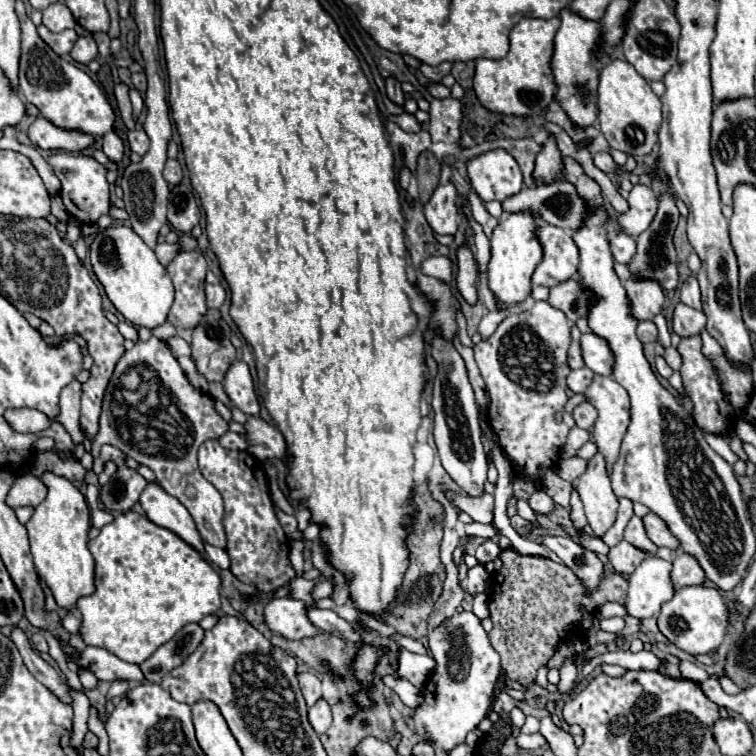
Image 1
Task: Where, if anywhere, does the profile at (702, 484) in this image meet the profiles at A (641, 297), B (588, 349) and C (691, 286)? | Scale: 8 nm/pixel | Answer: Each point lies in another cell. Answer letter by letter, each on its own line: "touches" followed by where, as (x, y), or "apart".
A: touches (630, 301)
B: touches (607, 347)
C: apart

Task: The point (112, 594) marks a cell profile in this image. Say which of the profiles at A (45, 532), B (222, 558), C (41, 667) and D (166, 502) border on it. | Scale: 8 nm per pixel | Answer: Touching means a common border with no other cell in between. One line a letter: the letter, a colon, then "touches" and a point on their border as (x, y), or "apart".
A: touches (93, 575)
B: touches (210, 562)
C: apart
D: touches (175, 534)

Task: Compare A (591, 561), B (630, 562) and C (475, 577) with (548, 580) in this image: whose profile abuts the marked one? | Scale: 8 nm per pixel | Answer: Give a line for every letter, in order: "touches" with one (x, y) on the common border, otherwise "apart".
A: touches (581, 578)
B: touches (621, 574)
C: touches (487, 582)

